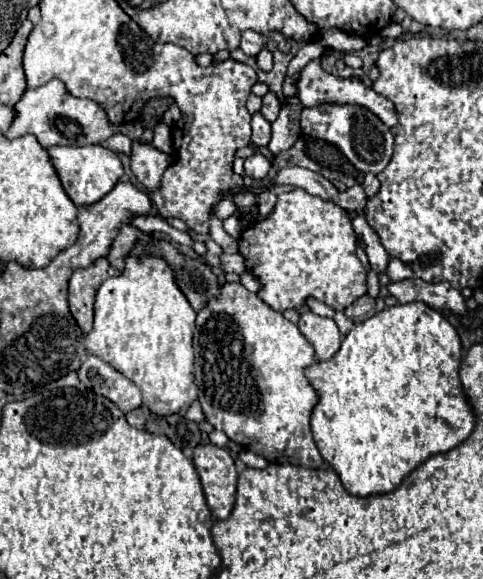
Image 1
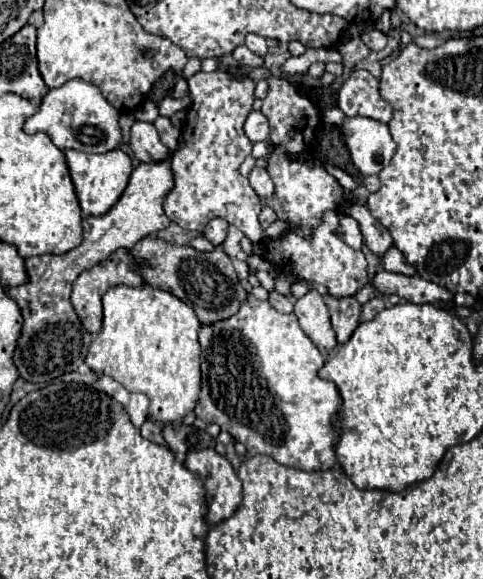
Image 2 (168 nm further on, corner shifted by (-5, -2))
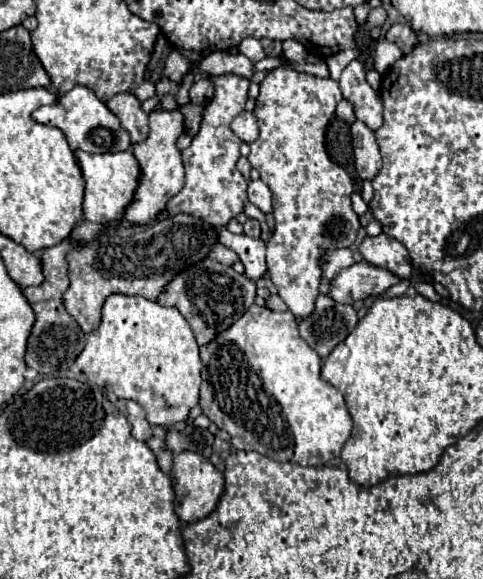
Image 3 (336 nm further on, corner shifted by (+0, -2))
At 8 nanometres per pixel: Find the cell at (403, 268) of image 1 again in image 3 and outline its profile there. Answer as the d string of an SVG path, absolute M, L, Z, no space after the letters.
M384 232L378 236L366 236L358 250L364 256L364 260L372 266L384 268L398 278L412 276L412 262L408 250L396 238Z

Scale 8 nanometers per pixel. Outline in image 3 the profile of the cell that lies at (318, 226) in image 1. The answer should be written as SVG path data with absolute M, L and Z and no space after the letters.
M340 248L340 250L332 250L326 254L326 262L322 266L324 270L324 278L326 280L334 280L336 274L348 266L354 264L354 258L352 258L352 252L350 248Z

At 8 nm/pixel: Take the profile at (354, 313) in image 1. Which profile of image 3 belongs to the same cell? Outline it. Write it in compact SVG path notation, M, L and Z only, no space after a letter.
M320 294L314 312L296 324L308 346L312 346L320 358L326 358L354 330L356 322L356 310L350 304L338 304L330 296Z

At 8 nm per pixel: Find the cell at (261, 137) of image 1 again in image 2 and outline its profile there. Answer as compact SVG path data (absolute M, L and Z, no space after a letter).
M251 112L247 122L245 122L245 134L249 136L251 142L259 140L269 140L269 124L267 118L261 112Z

